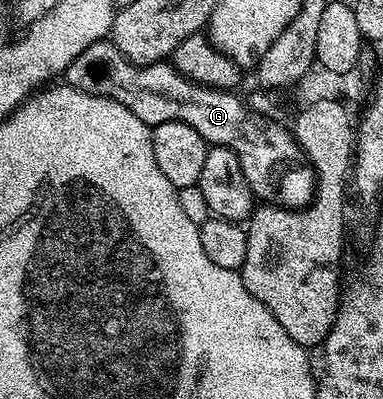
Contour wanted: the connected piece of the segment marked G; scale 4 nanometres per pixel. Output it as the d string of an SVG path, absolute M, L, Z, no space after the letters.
M105 38L86 46L74 62L64 71L63 79L72 88L77 88L80 92L94 94L95 96L105 96L130 110L134 118L142 118L142 122L149 126L155 126L162 122L177 120L186 122L202 134L202 138L209 146L220 146L223 140L232 140L236 132L240 132L240 120L250 120L250 112L242 101L236 97L237 93L232 90L222 88L207 88L205 84L196 84L183 76L170 62L161 62L158 64L135 64L130 62L118 50L118 46L113 44L111 39Z

